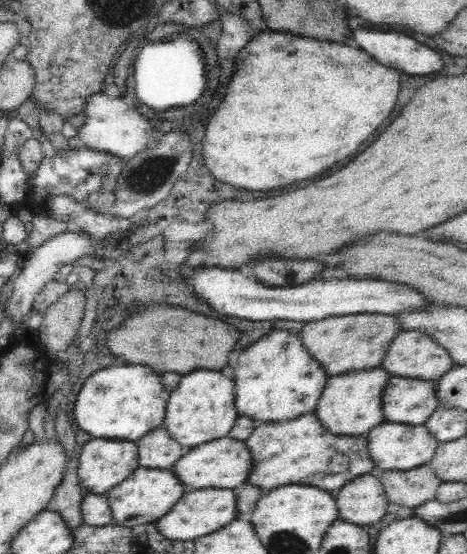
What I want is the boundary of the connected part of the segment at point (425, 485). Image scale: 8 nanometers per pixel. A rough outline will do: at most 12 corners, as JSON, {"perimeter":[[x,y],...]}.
{"perimeter":[[430,461],[407,472],[374,467],[388,500],[413,509],[436,499]]}

